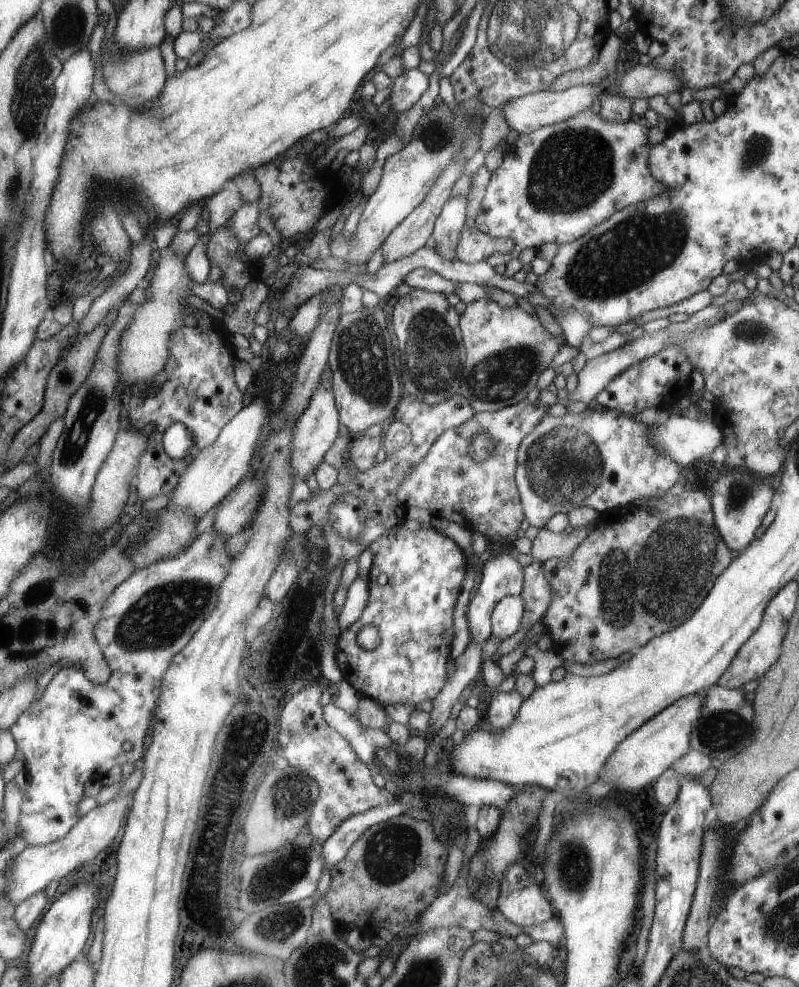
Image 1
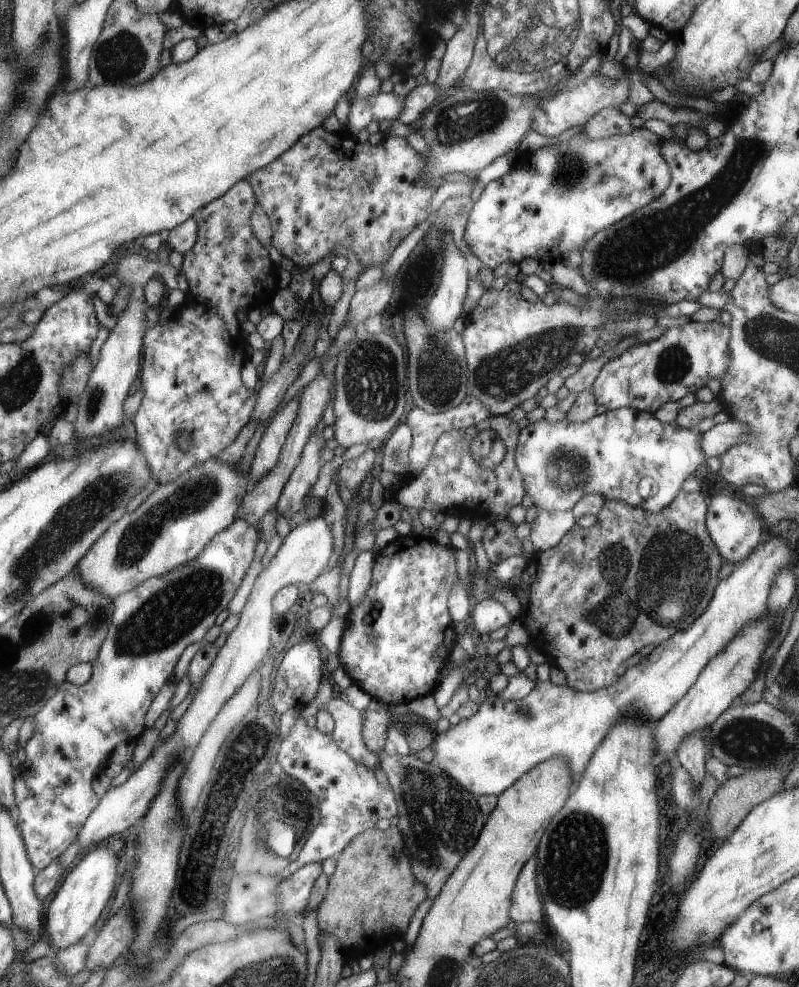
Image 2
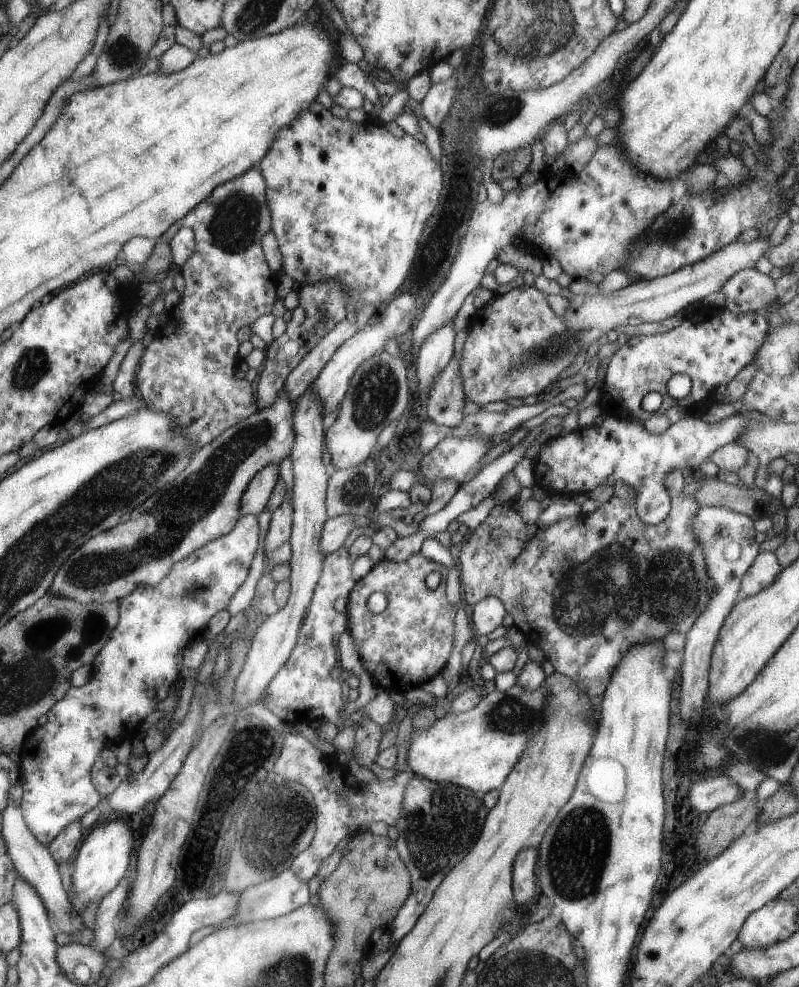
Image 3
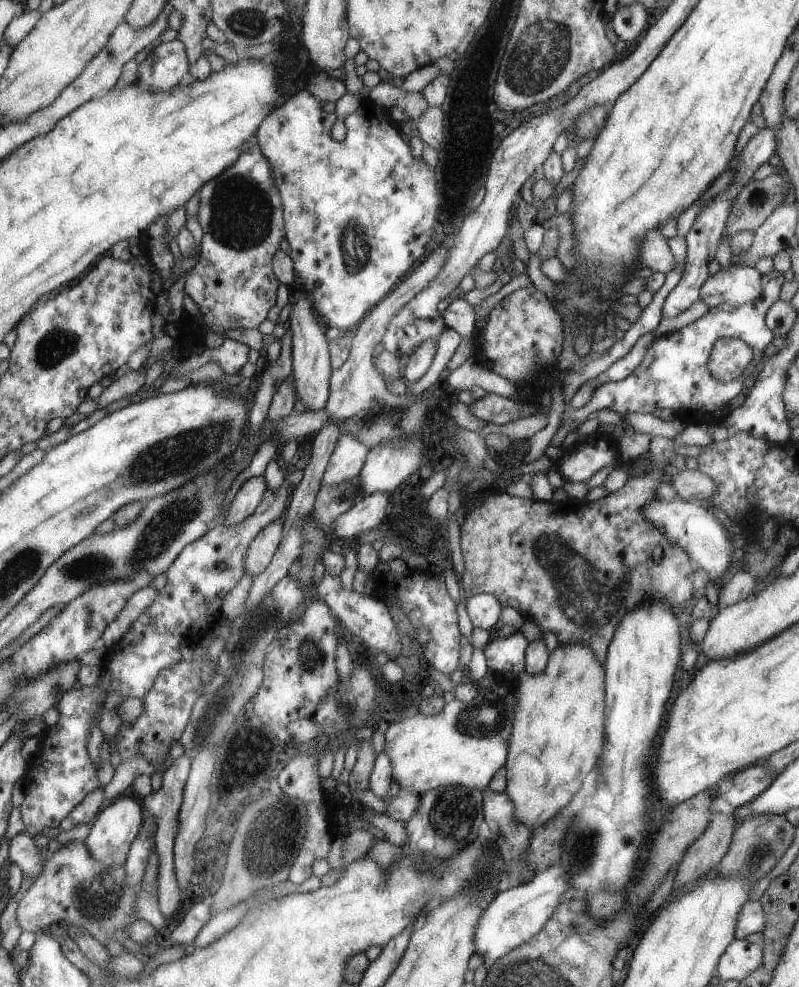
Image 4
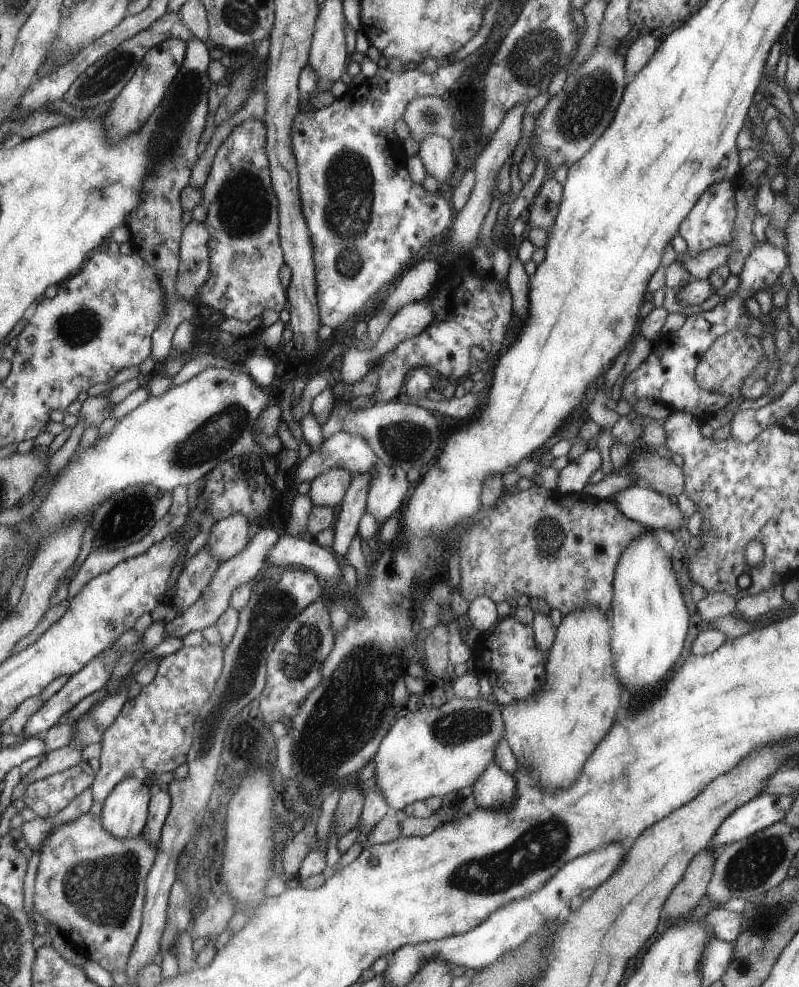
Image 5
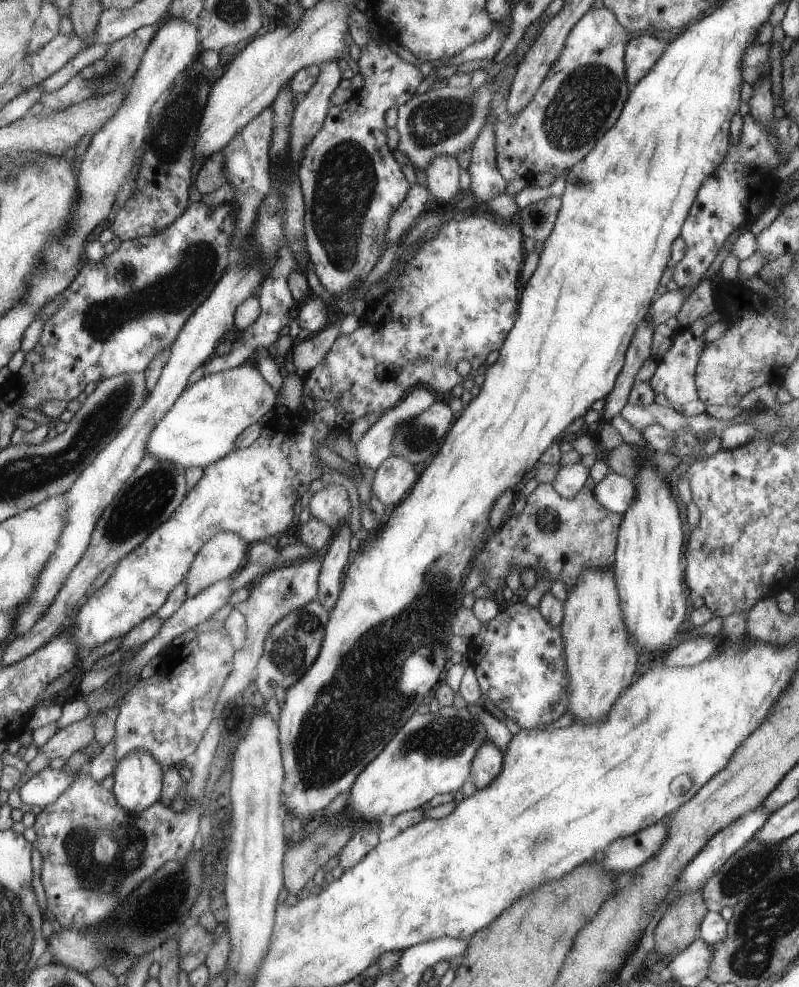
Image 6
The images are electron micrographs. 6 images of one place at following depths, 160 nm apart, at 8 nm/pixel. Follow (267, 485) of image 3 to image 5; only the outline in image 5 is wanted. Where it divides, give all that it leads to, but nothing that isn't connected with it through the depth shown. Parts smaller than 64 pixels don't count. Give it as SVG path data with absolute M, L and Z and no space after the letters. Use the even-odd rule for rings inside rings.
M236 514L212 525L207 544L213 557L224 563L247 548L254 532L249 519Z

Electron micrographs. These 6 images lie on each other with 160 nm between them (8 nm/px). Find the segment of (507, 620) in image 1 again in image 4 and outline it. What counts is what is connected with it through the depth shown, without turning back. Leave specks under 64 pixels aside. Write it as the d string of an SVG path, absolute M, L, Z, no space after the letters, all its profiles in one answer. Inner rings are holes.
M479 593L466 600L467 615L473 628L493 631L493 626L499 621L501 606L494 595Z

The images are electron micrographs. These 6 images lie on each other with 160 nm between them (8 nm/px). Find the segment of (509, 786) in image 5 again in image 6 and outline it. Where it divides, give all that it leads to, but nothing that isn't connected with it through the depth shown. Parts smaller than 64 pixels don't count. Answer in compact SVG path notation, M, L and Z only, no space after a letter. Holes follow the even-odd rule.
M485 737L470 764L469 778L477 789L488 785L500 773L503 764L502 756L492 740Z

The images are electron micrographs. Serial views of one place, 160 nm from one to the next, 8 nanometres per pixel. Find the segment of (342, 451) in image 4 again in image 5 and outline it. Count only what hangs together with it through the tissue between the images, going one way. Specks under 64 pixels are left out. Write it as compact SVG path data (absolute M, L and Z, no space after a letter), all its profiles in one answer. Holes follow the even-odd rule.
M335 467L321 473L311 482L309 494L320 507L339 508L350 489L354 477L349 469Z

